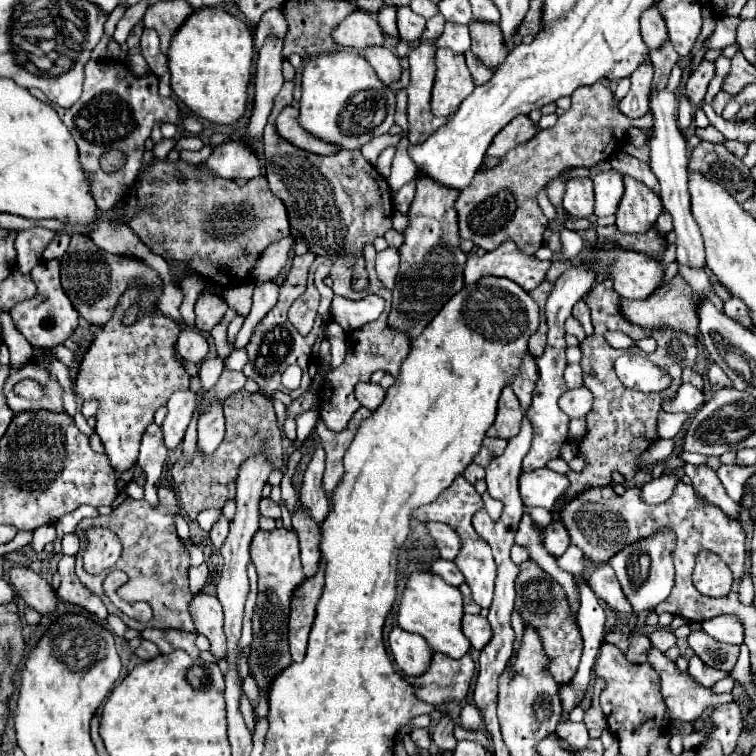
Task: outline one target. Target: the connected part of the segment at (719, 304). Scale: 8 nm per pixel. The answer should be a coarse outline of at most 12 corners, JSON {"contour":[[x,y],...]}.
{"contour":[[679,267],[680,274],[695,291],[705,293],[724,313],[724,304],[712,291],[704,269]]}

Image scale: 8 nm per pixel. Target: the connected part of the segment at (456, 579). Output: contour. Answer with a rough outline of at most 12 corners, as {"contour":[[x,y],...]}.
{"contour":[[436,560],[432,572],[450,586],[460,586],[464,574],[450,560]]}

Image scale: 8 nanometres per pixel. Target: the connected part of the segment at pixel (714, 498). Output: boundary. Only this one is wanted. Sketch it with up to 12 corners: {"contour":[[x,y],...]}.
{"contour":[[684,466],[700,500],[740,518],[734,502],[710,466]]}

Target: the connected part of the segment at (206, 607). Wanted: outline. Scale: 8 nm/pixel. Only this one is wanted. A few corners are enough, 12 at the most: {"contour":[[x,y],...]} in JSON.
{"contour":[[200,592],[190,602],[198,634],[210,640],[210,652],[226,658],[222,606]]}

